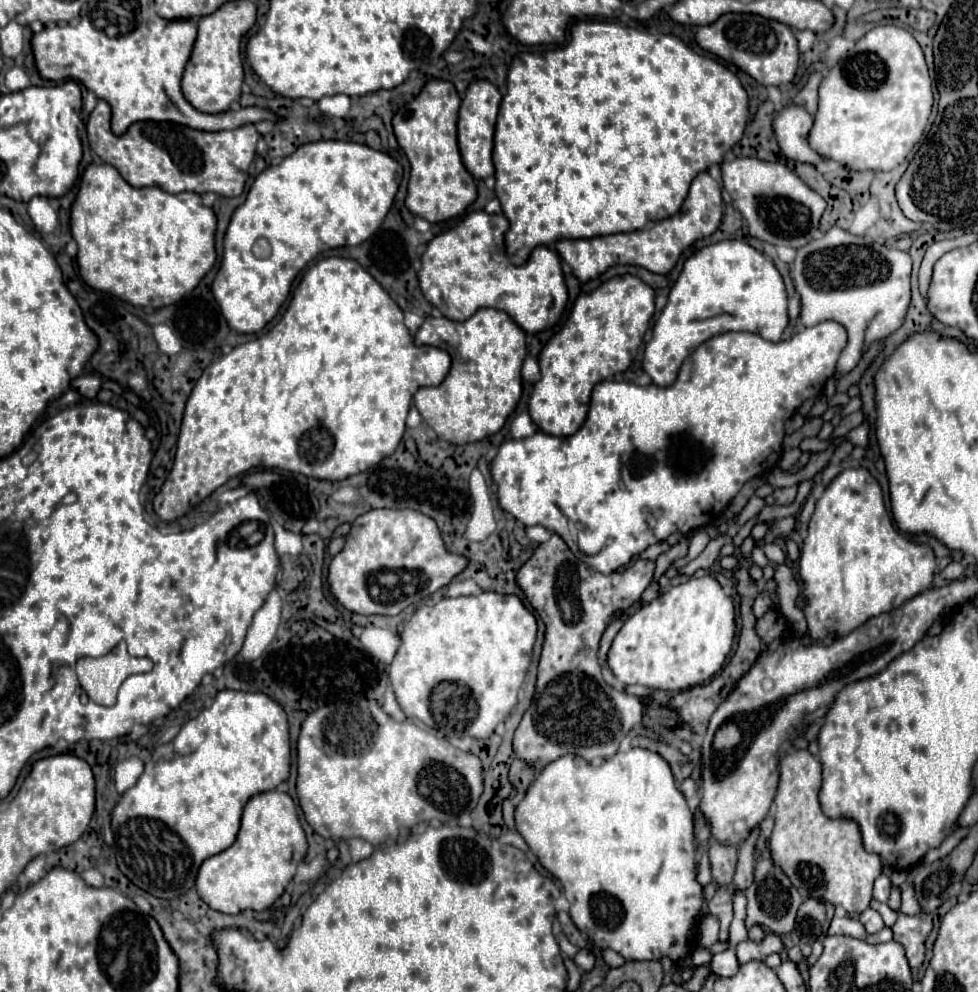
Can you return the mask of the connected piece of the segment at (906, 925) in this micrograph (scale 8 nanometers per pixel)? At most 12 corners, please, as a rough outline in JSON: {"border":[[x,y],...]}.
{"border":[[901,894],[889,896],[897,912],[893,940],[905,948],[917,974],[925,960],[925,938],[933,926],[931,914],[899,912]]}

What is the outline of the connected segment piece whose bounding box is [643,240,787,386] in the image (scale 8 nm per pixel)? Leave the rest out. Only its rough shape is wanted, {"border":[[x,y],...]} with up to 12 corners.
{"border":[[747,242],[693,252],[645,344],[657,386],[703,340],[779,342],[787,294]]}

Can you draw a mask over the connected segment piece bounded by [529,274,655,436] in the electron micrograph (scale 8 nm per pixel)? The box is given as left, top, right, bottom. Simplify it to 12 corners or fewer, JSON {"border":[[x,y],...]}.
{"border":[[625,274],[581,294],[539,352],[529,416],[575,434],[625,372],[655,292]]}

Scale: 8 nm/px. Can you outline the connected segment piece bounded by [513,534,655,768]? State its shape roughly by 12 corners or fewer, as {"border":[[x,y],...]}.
{"border":[[559,534],[517,574],[547,630],[513,748],[595,764],[643,722],[601,676],[655,562],[601,574]]}

